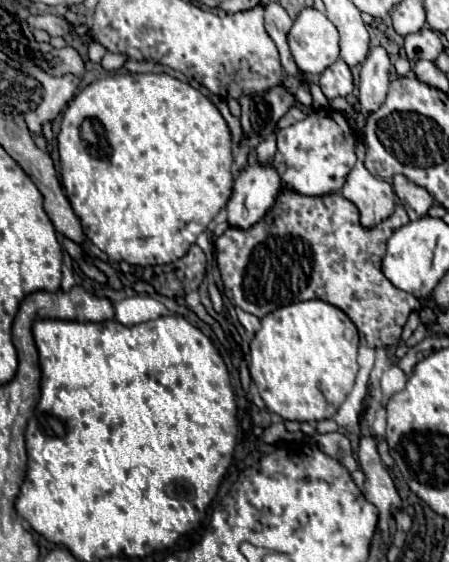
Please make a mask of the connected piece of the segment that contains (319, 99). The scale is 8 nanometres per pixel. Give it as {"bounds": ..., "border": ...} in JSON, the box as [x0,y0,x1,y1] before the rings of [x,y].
{"bounds":[309,85,329,111],"border":[[[311,85],[309,91],[311,91],[311,95],[313,95],[313,107],[315,107],[315,111],[319,111],[319,109],[327,109],[327,107],[329,107],[327,97],[323,95],[323,91],[321,91],[317,85]]]}

